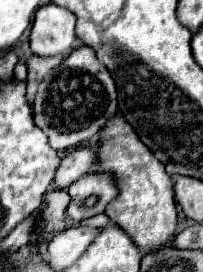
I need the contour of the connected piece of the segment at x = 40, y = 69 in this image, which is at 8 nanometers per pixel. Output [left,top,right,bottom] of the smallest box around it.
[27,55,63,103]

